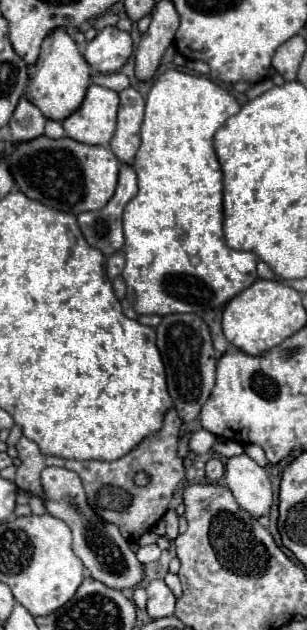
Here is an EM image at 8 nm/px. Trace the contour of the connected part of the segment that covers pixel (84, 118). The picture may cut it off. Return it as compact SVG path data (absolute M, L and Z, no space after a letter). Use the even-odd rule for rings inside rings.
M90 84L84 102L62 122L62 126L72 140L106 146L116 130L116 110L118 92Z

